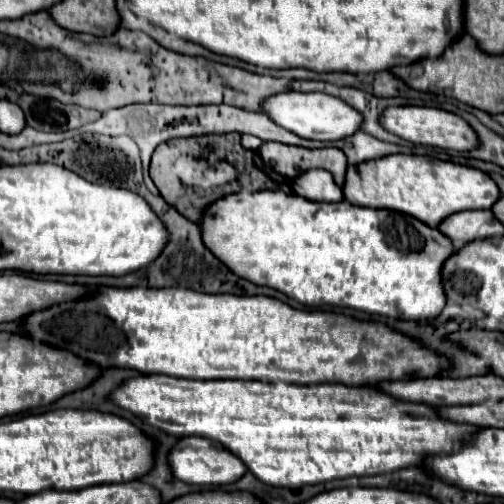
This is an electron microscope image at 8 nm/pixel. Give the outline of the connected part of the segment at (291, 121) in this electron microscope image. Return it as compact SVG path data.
M297 91L281 93L265 101L265 113L273 121L277 121L277 125L305 139L317 139L317 141L337 141L337 139L351 137L363 125L363 119L361 119L363 115L355 107L327 93L297 93Z

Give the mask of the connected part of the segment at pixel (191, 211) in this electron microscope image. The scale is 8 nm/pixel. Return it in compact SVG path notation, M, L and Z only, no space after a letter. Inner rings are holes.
M237 133L199 135L161 143L161 147L157 147L151 157L149 173L161 197L195 223L201 221L203 207L211 201L211 193L233 193L245 185L249 189L275 189L291 193L291 181L277 173L267 175L261 157L255 151L243 149Z

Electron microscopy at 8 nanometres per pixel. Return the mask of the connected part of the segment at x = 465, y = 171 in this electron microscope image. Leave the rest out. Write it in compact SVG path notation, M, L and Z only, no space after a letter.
M387 155L381 159L365 161L347 167L343 185L343 197L351 205L391 209L421 219L429 227L437 227L447 215L467 209L491 209L499 197L499 189L493 179L473 167L457 163L427 159L419 155Z

